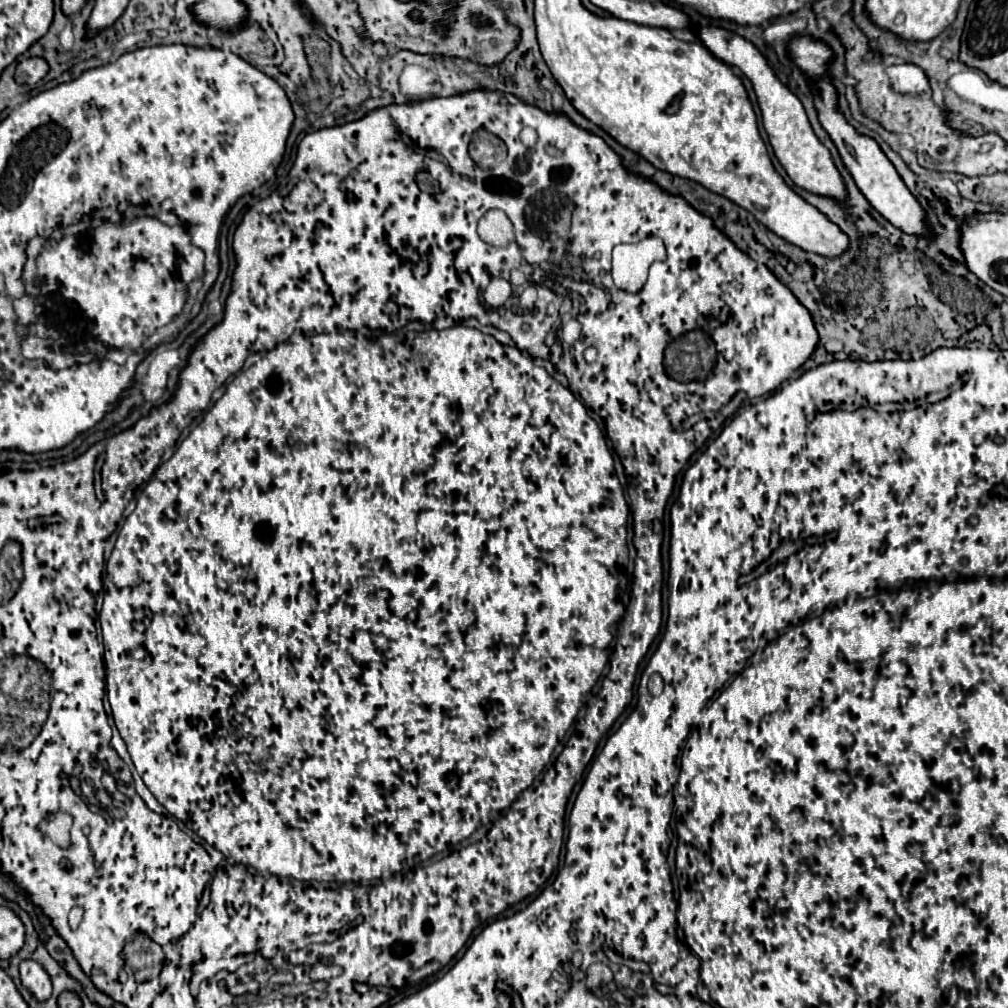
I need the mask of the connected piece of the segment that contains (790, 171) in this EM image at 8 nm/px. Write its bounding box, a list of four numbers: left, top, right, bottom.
[697,27,847,205]

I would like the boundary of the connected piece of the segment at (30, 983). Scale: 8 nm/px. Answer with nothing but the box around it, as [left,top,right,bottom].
[21,961,51,1001]

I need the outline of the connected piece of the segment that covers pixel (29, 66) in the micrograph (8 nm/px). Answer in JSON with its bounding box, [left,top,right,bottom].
[15,57,49,85]

